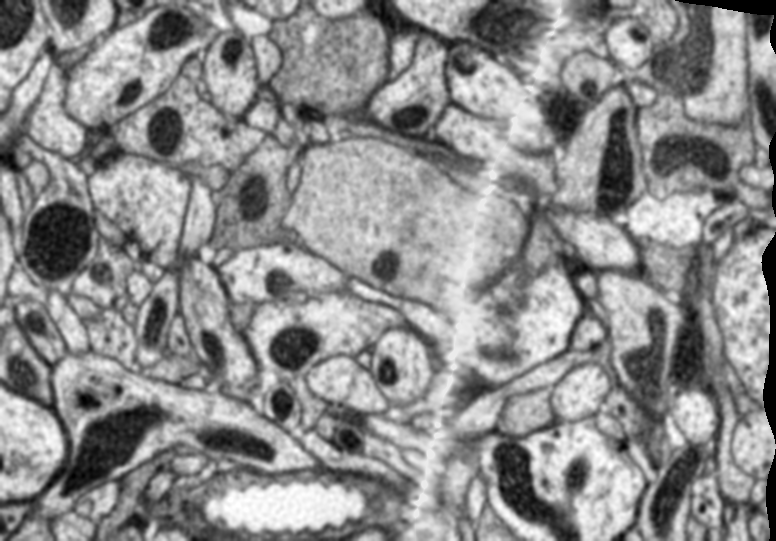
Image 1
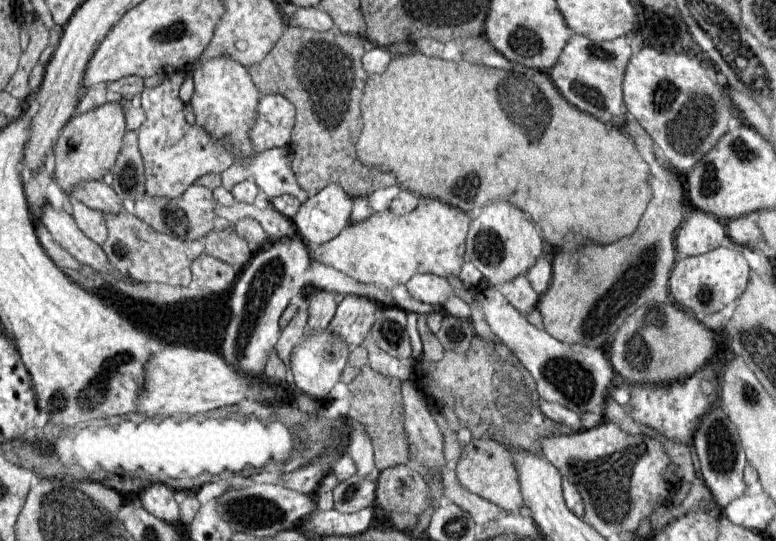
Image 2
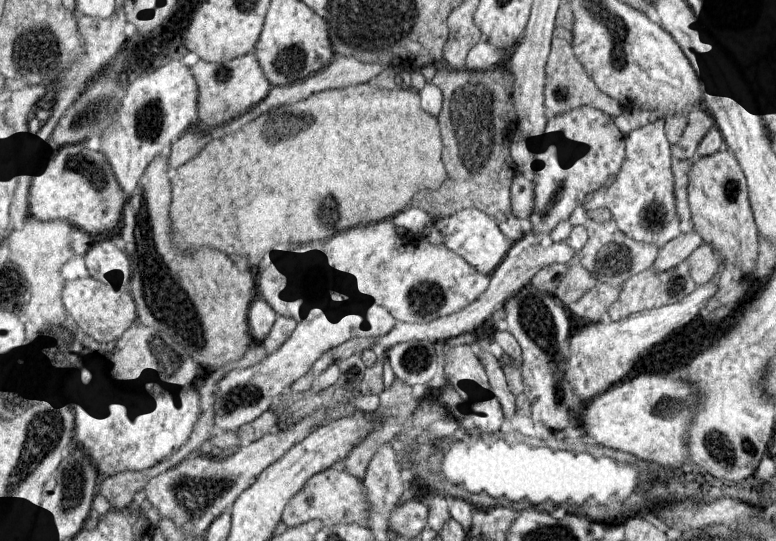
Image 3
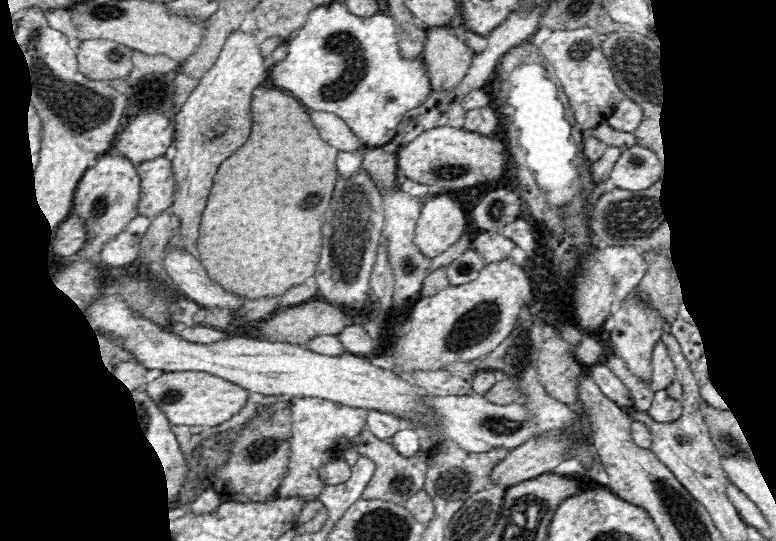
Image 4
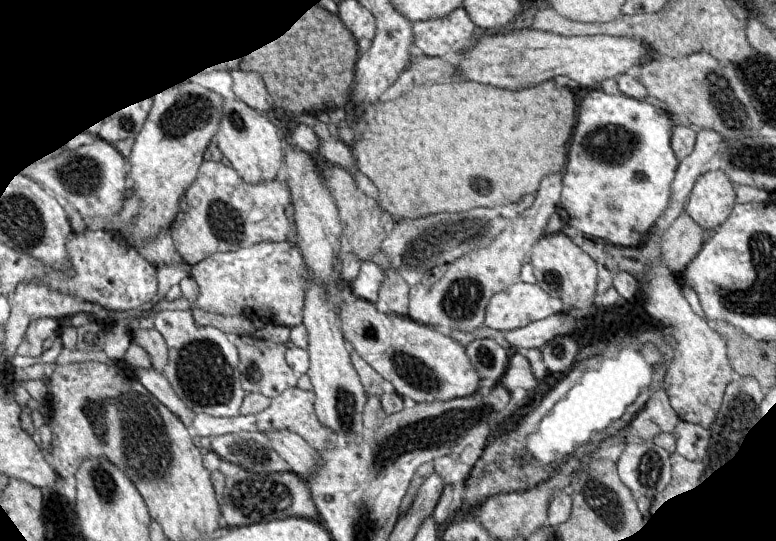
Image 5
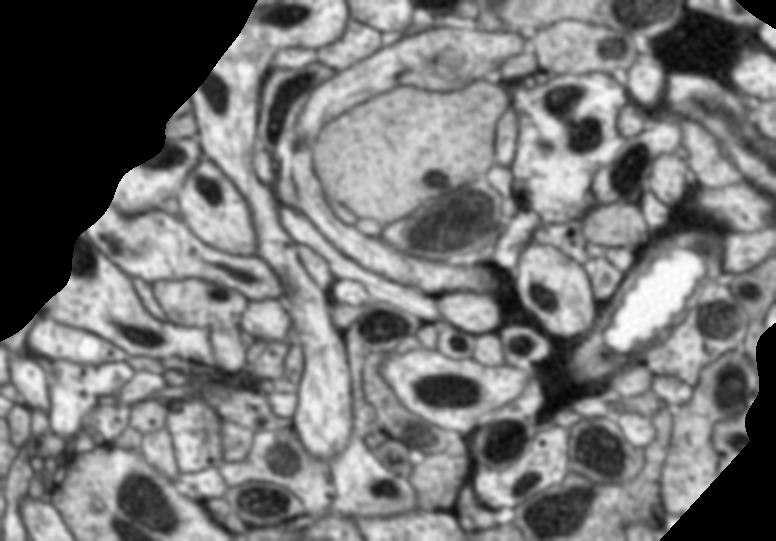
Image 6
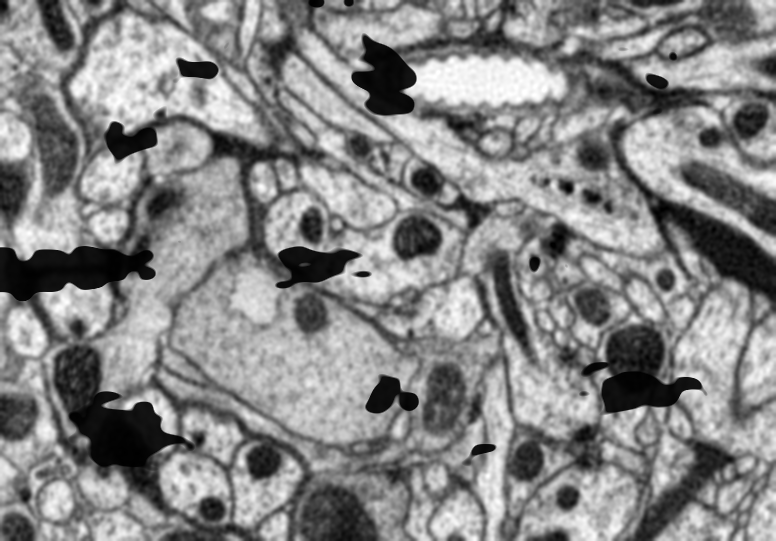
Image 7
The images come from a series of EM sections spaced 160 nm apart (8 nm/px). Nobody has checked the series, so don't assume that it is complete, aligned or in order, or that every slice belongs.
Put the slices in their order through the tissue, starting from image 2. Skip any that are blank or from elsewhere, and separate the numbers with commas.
2, 3, 7, 1, 5, 4, 6

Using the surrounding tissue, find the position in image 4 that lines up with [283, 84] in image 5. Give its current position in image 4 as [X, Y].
[144, 348]

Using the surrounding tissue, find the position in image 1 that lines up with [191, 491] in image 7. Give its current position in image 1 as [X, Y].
[495, 84]

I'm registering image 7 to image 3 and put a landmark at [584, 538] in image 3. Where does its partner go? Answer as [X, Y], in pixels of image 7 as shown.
[615, 26]

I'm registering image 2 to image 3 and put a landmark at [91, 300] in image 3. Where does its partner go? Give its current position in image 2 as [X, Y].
[713, 279]

